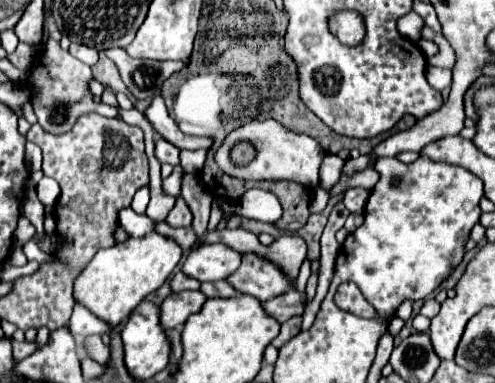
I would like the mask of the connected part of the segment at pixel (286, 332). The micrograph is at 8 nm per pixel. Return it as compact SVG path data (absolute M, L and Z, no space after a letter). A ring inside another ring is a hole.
M290 317L288 321L284 321L282 327L280 327L280 333L278 333L278 337L272 341L272 345L274 345L276 349L280 349L288 339L292 339L294 335L298 335L300 323L302 323L302 317Z

